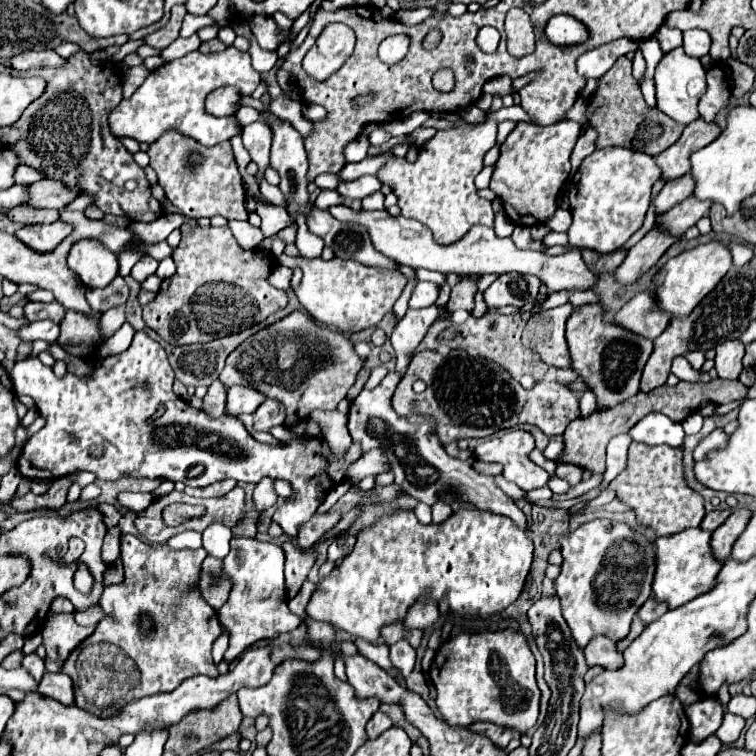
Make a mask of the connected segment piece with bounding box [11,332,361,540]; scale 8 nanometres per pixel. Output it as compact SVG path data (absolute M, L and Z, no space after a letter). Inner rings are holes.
M135 332L131 346L121 354L103 358L99 348L95 348L87 360L91 364L89 374L77 376L67 372L63 378L57 378L53 368L43 366L37 358L15 364L11 372L15 392L29 394L35 400L39 416L45 418L45 426L25 442L17 462L25 478L55 480L79 470L89 470L99 480L145 476L183 482L187 486L207 486L221 478L255 484L263 476L283 478L293 486L293 500L277 508L273 520L295 540L301 524L305 524L321 504L317 486L321 484L323 490L329 490L339 484L345 478L347 466L361 456L359 446L353 444L349 454L337 460L325 440L305 432L305 422L289 426L303 436L301 440L271 446L257 442L235 416L223 414L217 420L205 416L173 394L171 384L175 376L167 352L145 332ZM161 402L167 408L165 414L153 420L153 424L147 424L147 418ZM71 436L77 440L73 442Z

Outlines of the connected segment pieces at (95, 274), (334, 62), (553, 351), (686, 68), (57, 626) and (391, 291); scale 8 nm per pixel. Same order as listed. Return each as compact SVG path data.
M97 240L75 242L67 256L67 264L87 288L105 288L119 272L117 256Z
M343 23L328 24L305 55L303 70L315 80L327 80L355 50L355 32Z
M571 304L531 314L521 342L535 350L543 362L555 368L569 368L569 350L565 342L565 322L573 314Z
M679 46L673 52L667 52L655 70L655 86L657 86L657 108L669 114L679 124L689 124L699 118L697 102L705 94L705 68L697 58L685 54Z
M53 614L47 616L41 636L43 636L43 646L47 648L47 670L49 672L59 672L61 664L65 662L65 658L71 654L71 650L85 640L91 632L95 630L95 626L79 626L75 622L73 614Z
M281 254L283 266L299 266L303 270L303 280L295 290L301 306L321 324L335 328L343 334L355 334L365 328L375 328L385 314L393 312L393 304L401 296L407 278L401 272L377 270L357 264L353 260L321 260L321 258L301 258Z

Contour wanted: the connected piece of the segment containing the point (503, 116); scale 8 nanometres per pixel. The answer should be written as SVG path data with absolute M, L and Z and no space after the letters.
M511 106L511 108L501 108L499 112L491 112L487 114L485 120L495 120L495 122L503 122L503 120L525 120L525 122L531 122L531 118L523 112L521 106Z

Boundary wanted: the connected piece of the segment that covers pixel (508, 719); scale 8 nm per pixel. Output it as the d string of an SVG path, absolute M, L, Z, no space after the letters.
M519 630L459 634L447 640L435 654L431 664L431 680L437 688L437 708L449 726L467 728L475 722L491 722L501 728L517 728L525 734L537 722L541 690L535 680L535 656Z

